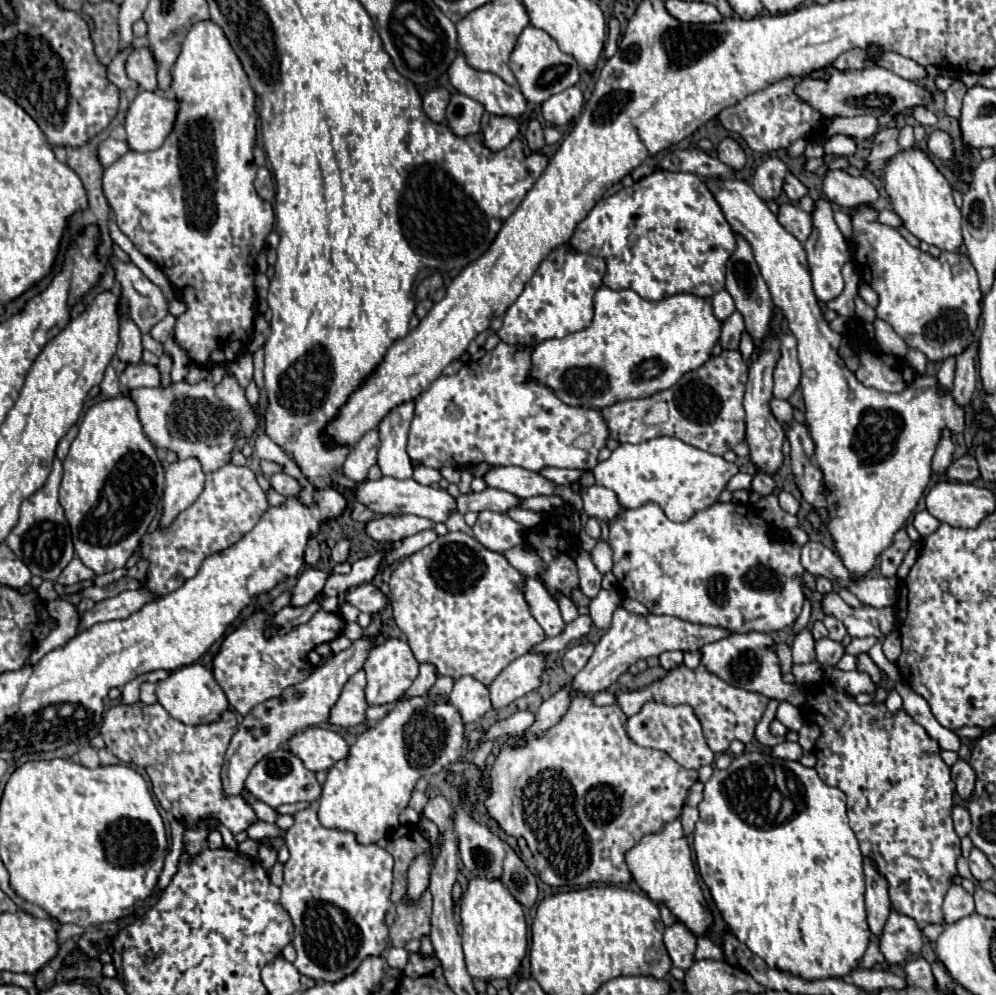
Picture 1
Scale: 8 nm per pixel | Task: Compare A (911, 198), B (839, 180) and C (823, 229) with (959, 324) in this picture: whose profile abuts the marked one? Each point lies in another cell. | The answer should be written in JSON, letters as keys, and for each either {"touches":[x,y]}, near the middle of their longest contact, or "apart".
{"A":{"touches":[951,251]},"B":{"touches":[861,203]},"C":{"touches":[850,252]}}

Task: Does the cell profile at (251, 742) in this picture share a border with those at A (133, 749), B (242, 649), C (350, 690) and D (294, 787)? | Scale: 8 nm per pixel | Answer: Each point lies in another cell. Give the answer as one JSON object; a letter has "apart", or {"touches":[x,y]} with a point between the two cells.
{"A":{"touches":[223,762]},"B":{"touches":[279,694]},"C":{"touches":[339,695]},"D":{"touches":[257,763]}}

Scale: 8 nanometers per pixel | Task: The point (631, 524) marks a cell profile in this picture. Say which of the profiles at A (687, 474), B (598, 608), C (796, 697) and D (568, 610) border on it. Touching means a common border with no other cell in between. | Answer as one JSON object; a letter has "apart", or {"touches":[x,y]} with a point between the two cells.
{"A":{"touches":[666,515]},"B":{"touches":[620,592]},"C":{"touches":[751,631]},"D":"apart"}

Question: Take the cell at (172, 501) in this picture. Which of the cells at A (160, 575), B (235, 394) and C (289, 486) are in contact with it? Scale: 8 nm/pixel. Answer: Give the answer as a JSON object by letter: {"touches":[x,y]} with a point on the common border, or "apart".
{"A":{"touches":[188,507]},"B":{"touches":[197,461]},"C":"apart"}

